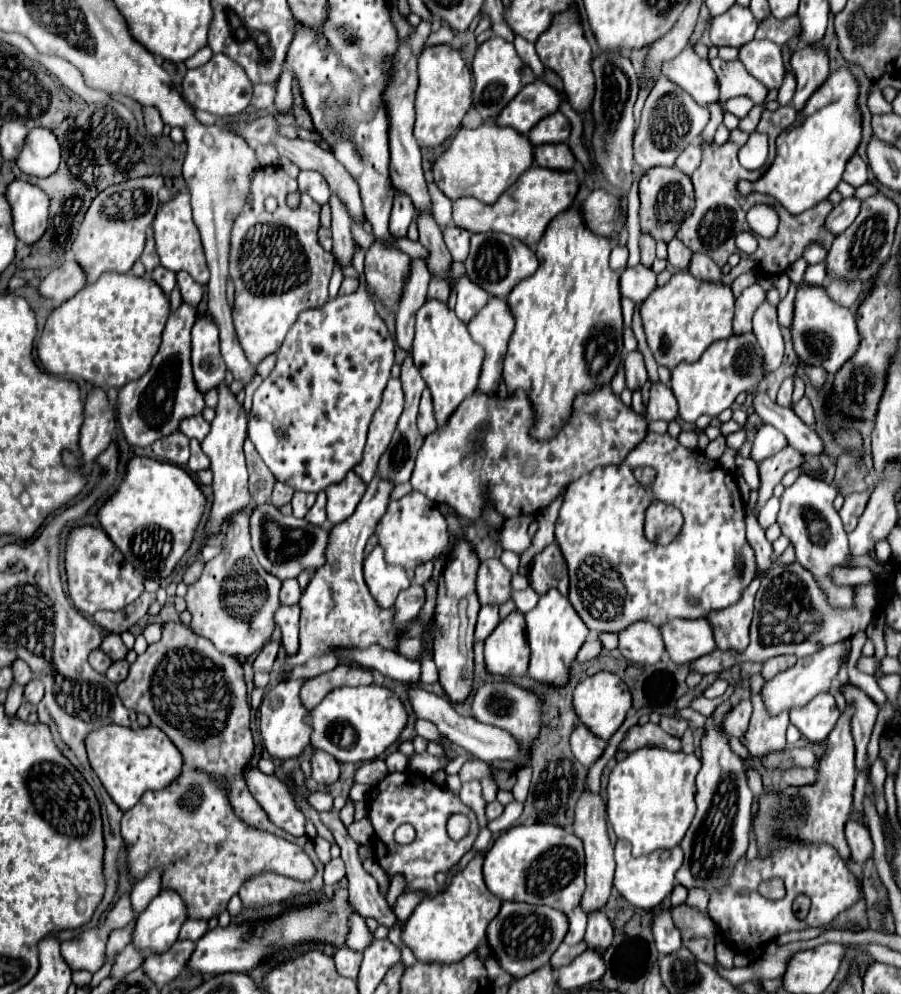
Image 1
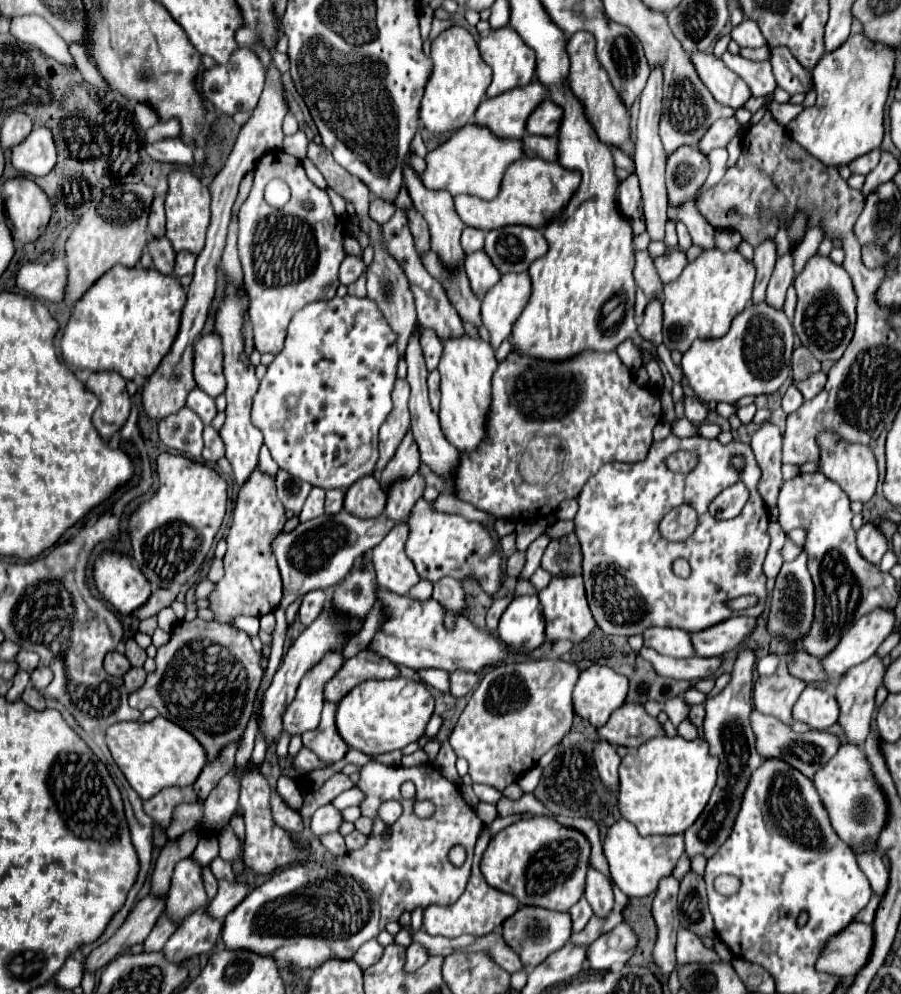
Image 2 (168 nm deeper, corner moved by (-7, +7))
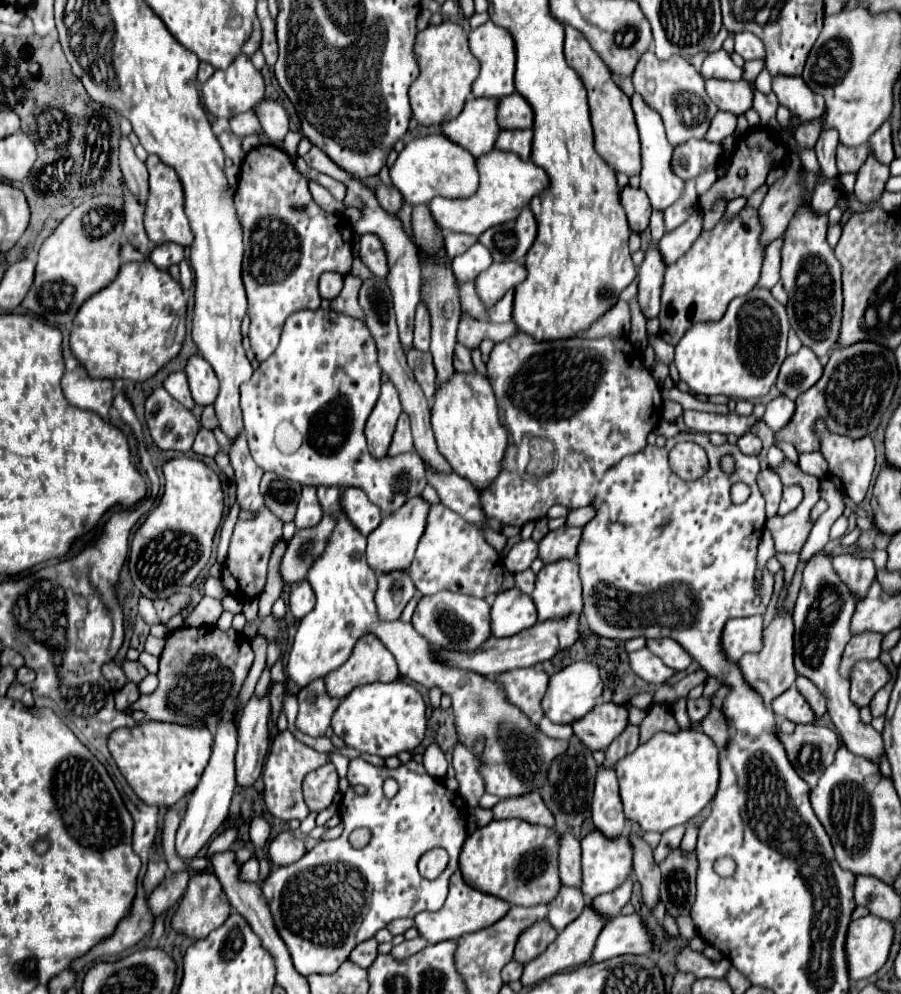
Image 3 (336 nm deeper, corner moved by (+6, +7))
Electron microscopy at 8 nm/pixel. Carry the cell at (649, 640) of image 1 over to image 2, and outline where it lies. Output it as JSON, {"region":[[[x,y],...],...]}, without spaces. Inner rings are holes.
{"region":[[[651,627],[643,631],[643,645],[667,657],[691,657],[693,645],[689,633],[673,627]]]}

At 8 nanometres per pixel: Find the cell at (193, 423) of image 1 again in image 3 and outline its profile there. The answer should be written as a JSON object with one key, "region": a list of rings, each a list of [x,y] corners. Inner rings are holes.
{"region":[[[184,371],[170,373],[164,381],[164,389],[168,389],[168,393],[172,397],[176,397],[184,407],[188,407],[188,409],[194,407],[194,401],[190,397],[190,389],[188,389],[188,379],[186,379]]]}

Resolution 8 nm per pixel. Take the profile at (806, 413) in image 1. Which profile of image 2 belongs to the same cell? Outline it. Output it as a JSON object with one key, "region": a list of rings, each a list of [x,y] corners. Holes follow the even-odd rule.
{"region":[[[819,371],[819,373],[811,375],[811,377],[809,377],[809,379],[805,379],[805,381],[799,381],[799,383],[797,383],[797,387],[799,387],[799,391],[803,393],[803,397],[809,401],[809,399],[817,397],[817,393],[821,393],[821,391],[823,391],[825,381],[827,381],[827,375]]]}

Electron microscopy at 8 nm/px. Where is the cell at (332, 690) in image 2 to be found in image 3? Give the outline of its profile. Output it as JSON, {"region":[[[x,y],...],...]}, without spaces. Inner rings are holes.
{"region":[[[364,637],[356,643],[352,657],[332,673],[326,675],[326,689],[332,697],[344,699],[352,689],[376,683],[376,681],[394,681],[398,677],[396,659],[382,641],[376,637]]]}

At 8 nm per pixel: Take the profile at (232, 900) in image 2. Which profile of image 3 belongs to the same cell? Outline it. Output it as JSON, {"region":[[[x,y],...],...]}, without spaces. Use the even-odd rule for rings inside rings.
{"region":[[[250,857],[244,865],[242,865],[242,879],[246,881],[258,881],[258,859]]]}

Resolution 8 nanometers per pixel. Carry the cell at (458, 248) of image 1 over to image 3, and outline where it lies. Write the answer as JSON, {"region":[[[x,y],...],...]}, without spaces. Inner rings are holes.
{"region":[[[444,233],[444,247],[448,257],[456,257],[462,255],[466,249],[470,249],[478,239],[474,235],[466,235],[466,233]]]}

